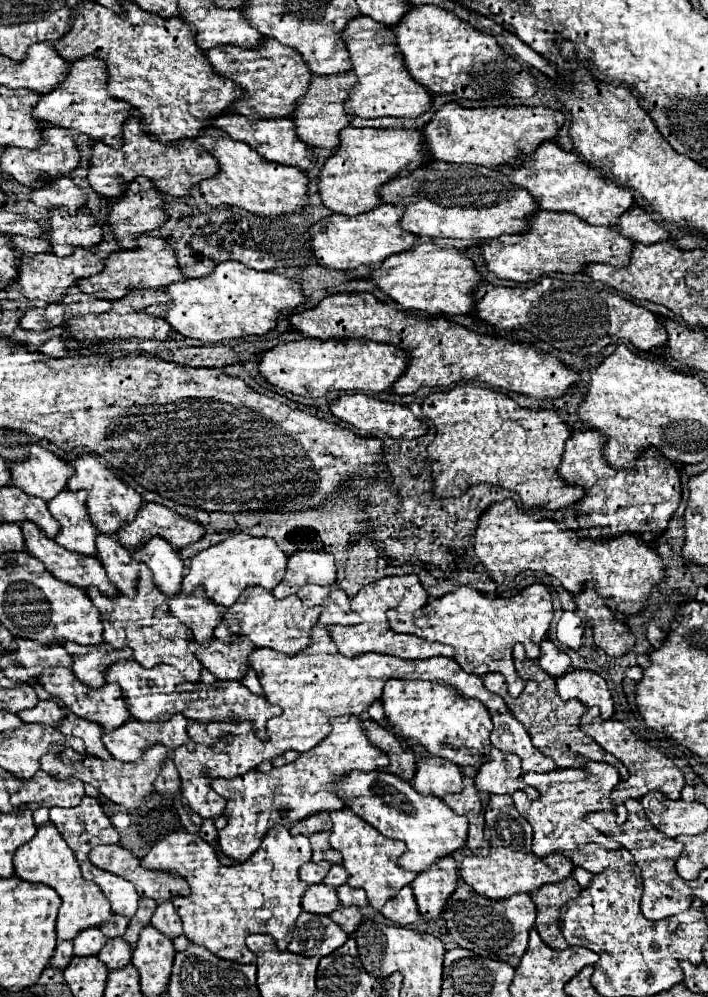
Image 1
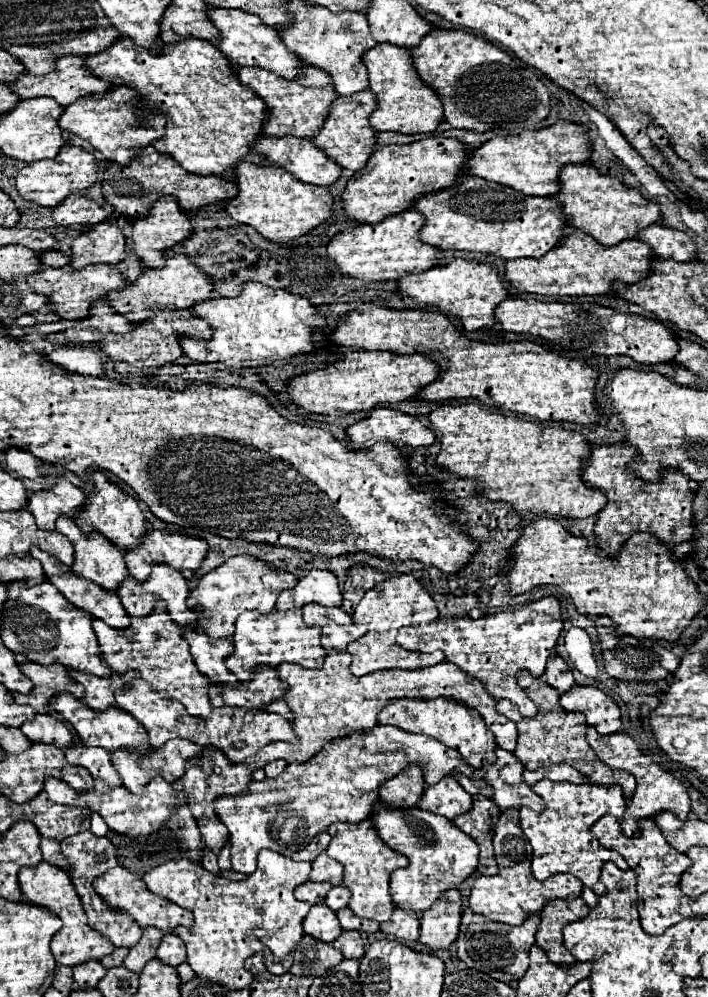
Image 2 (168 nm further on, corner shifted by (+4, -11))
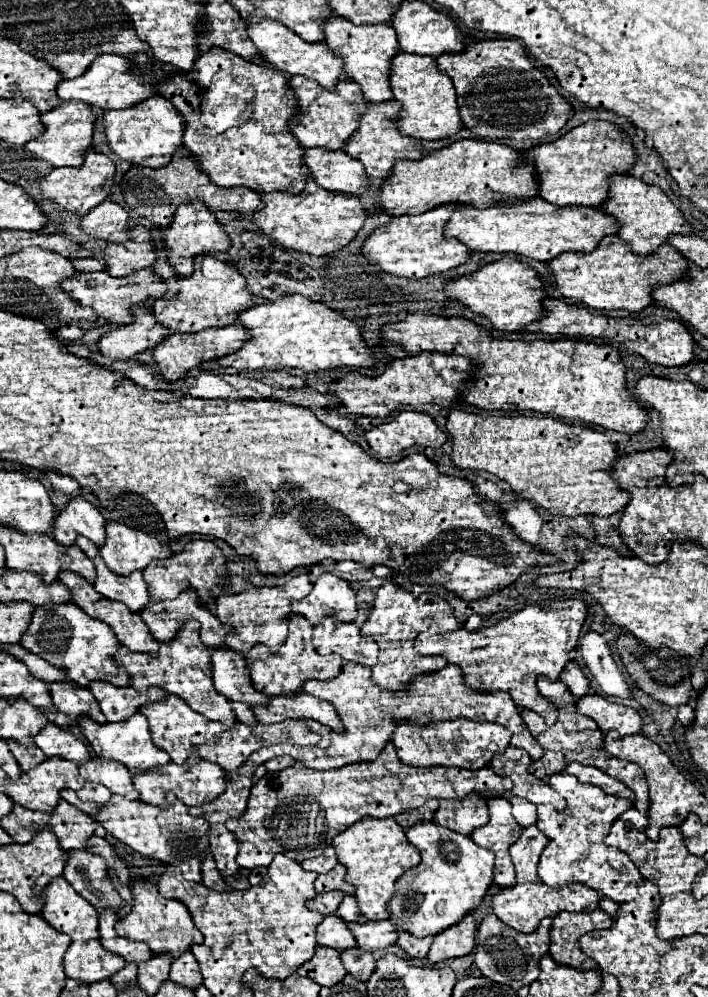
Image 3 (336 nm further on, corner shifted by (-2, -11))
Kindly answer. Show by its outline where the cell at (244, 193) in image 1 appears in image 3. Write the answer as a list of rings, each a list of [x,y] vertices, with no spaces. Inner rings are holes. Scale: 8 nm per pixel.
[[[312,179],[306,181],[306,189],[298,195],[288,191],[272,191],[262,193],[262,201],[264,209],[252,213],[252,223],[258,225],[262,233],[266,233],[280,247],[312,255],[330,255],[336,249],[344,247],[358,233],[362,221],[366,219],[366,211],[358,197],[326,191]]]

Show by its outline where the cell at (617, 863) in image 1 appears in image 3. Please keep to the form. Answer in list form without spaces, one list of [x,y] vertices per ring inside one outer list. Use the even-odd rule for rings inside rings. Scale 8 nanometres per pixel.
[[[566,773],[552,775],[548,783],[552,785],[554,791],[558,791],[566,799],[566,809],[556,811],[552,805],[537,805],[536,827],[548,839],[548,845],[544,847],[540,855],[540,863],[538,863],[540,879],[548,887],[562,887],[562,885],[580,881],[594,887],[594,891],[614,899],[617,903],[632,900],[644,901],[644,897],[648,895],[646,887],[654,883],[647,879],[644,879],[642,883],[632,883],[632,881],[642,881],[642,875],[636,871],[636,865],[628,859],[626,853],[614,847],[608,847],[604,843],[604,837],[608,835],[612,821],[616,821],[624,811],[632,809],[632,803],[628,803],[628,799],[624,797],[608,795],[600,787],[582,785],[576,777],[566,775]],[[606,849],[610,849],[610,855]]]

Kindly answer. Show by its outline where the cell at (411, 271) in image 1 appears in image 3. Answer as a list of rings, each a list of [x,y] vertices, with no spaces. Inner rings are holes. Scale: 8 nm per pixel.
[[[506,255],[500,261],[482,265],[474,273],[448,281],[444,285],[444,295],[466,305],[472,313],[488,319],[494,329],[518,331],[520,327],[524,327],[544,315],[542,299],[546,295],[542,289],[544,289],[544,283],[540,281],[538,273],[528,263],[516,261],[514,257]]]

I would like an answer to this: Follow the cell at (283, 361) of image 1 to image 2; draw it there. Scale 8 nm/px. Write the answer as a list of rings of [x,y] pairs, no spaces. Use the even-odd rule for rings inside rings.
[[[356,351],[326,369],[294,377],[288,381],[288,393],[302,411],[336,417],[340,413],[370,411],[380,403],[400,403],[412,399],[424,385],[430,385],[438,373],[438,363],[430,361],[430,357],[422,353],[396,355],[382,351]]]

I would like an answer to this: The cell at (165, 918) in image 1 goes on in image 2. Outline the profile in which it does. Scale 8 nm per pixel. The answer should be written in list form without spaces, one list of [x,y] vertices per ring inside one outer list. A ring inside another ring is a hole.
[[[174,933],[164,935],[160,947],[158,947],[158,959],[170,967],[178,967],[180,963],[186,961],[186,947],[182,939]]]

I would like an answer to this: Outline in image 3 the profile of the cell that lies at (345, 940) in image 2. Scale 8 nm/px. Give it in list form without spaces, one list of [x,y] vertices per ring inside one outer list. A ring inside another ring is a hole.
[[[350,947],[342,951],[342,963],[346,967],[348,973],[352,973],[356,979],[360,981],[368,981],[368,977],[372,975],[376,963],[372,953],[362,951],[360,947]]]

